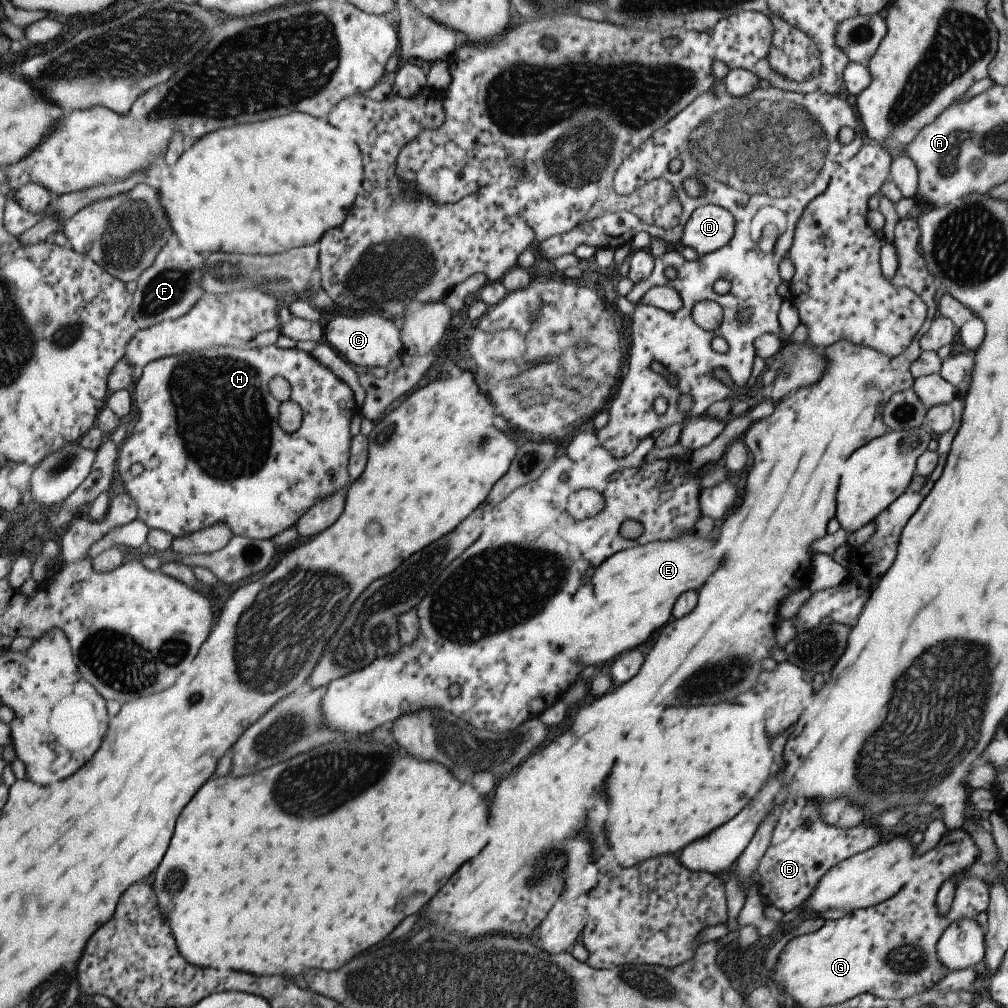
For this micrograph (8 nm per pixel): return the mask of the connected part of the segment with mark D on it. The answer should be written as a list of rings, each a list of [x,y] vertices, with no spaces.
[[[706,204],[689,215],[679,241],[699,256],[725,246],[733,233],[731,213],[722,206]]]

